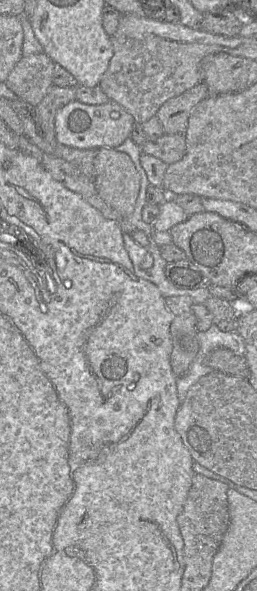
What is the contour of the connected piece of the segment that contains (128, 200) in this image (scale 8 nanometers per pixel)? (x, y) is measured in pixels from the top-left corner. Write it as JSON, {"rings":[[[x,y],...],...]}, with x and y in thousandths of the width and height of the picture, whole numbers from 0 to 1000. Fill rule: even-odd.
{"rings":[[[389,250],[374,254],[362,279],[362,308],[389,333],[475,369],[510,364],[549,301],[506,264],[444,250]]]}

